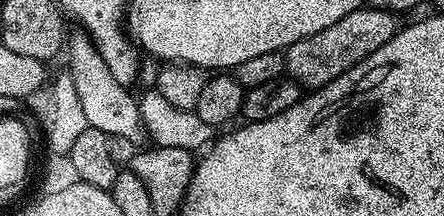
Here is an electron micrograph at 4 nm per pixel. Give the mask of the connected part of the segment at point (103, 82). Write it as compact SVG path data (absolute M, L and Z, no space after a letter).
M83 33L78 35L75 38L72 36L69 41L67 71L72 77L76 95L83 107L86 124L103 131L110 138L121 137L133 143L139 142L147 132L143 126L138 98L131 95L130 88L116 80L93 40Z

